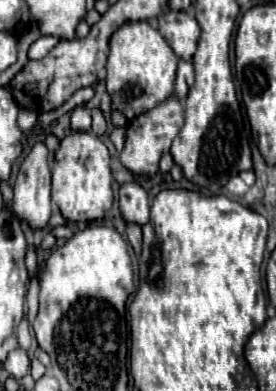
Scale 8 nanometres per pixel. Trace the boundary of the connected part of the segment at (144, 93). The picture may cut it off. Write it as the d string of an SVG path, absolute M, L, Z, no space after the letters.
M148 22L124 24L110 38L110 54L106 62L106 88L112 98L112 106L118 108L128 120L152 110L172 96L176 66L178 56L156 28L152 28Z

